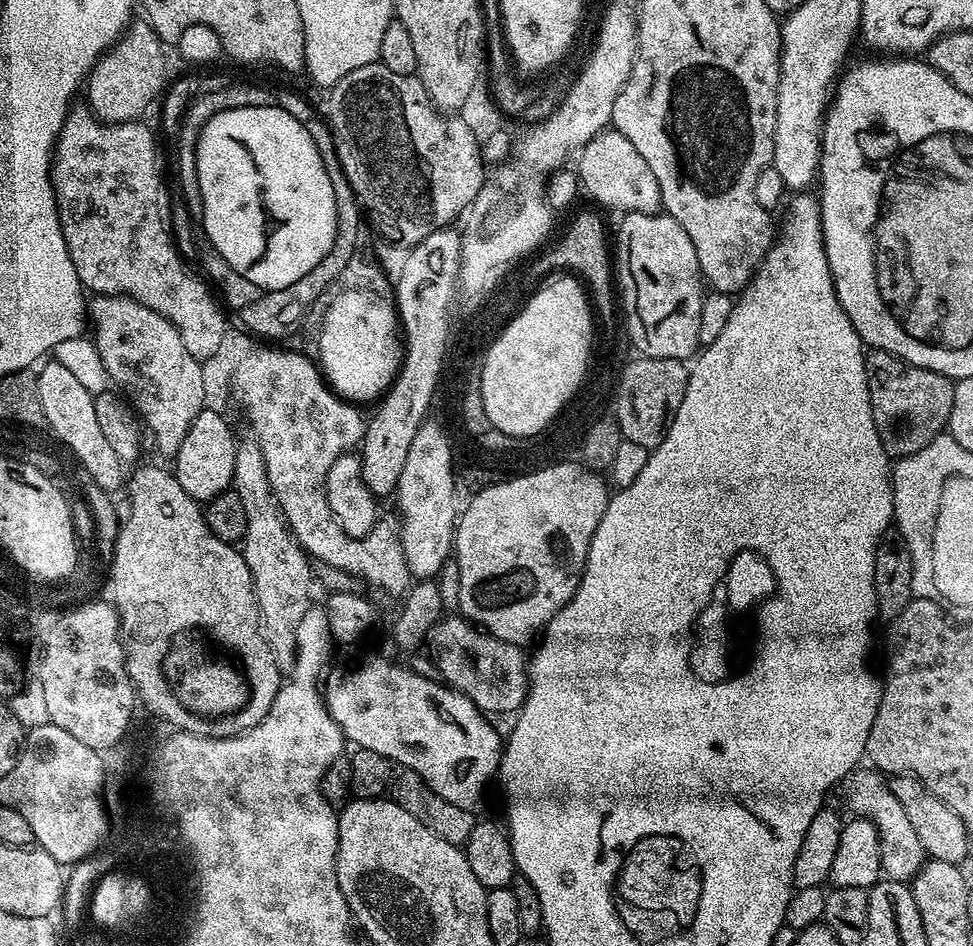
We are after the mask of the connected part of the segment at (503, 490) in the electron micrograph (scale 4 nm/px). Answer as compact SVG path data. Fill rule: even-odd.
M552 462L546 468L538 469L537 472L528 472L525 476L514 477L513 480L504 478L499 484L490 485L489 488L475 493L471 499L472 501L465 508L463 505L462 511L459 513L454 541L454 557L457 560L461 579L459 615L466 620L471 620L473 624L484 629L485 632L489 632L491 636L502 642L510 642L521 646L527 646L528 643L531 645L548 627L548 623L568 605L570 598L574 598L574 594L578 590L580 579L584 573L584 563L588 561L588 551L592 545L594 532L598 530L598 524L602 522L602 514L606 510L610 499L609 485L604 478L590 476L588 469L585 472L579 472L579 468L573 466L565 467L562 465L558 468Z

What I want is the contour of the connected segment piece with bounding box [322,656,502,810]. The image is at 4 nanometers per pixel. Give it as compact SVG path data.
M372 656L361 662L348 673L340 672L322 692L328 712L334 722L344 732L345 741L354 742L357 749L377 751L393 765L416 772L446 802L469 810L484 800L488 783L497 779L502 755L502 736L496 733L489 717L477 708L469 696L457 692L455 688L440 680L431 680L400 664L391 664L380 656Z

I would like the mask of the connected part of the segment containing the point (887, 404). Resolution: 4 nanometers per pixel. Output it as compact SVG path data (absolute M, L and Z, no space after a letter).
M869 351L865 355L864 365L868 375L874 426L878 430L882 446L888 451L889 457L899 458L914 454L947 429L950 410L954 410L954 390L956 389L955 383L948 377L934 370L926 370L922 366L914 366L889 352Z

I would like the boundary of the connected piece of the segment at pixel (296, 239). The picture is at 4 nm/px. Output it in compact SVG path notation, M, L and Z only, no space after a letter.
M275 103L243 105L241 108L231 108L213 114L199 129L194 143L196 143L194 157L196 159L198 182L201 184L201 198L204 203L203 235L209 245L216 249L217 254L224 258L238 274L242 274L243 278L246 278L247 281L252 282L254 286L264 292L272 292L293 285L294 282L297 282L304 274L308 274L314 266L317 266L326 258L326 254L330 252L330 248L334 244L336 234L335 200L331 185L334 177L326 170L322 158L319 157L318 149L314 146L314 140L310 138L310 134L304 129L302 122L298 122L297 118L292 118L286 110Z

